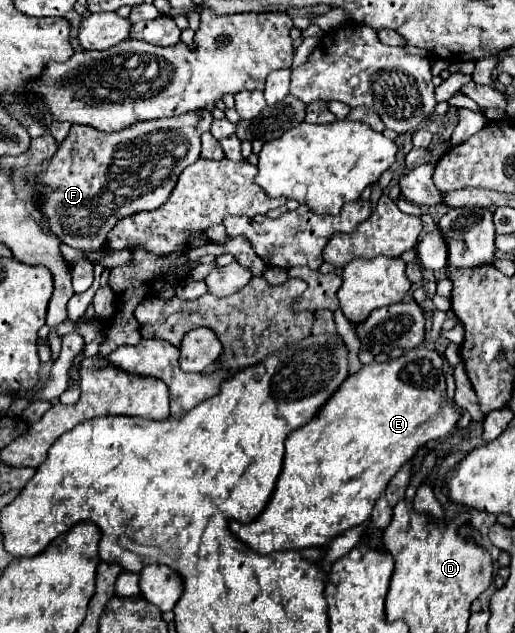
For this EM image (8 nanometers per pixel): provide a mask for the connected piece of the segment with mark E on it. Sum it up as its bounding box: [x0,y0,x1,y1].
[229,346,461,554]

